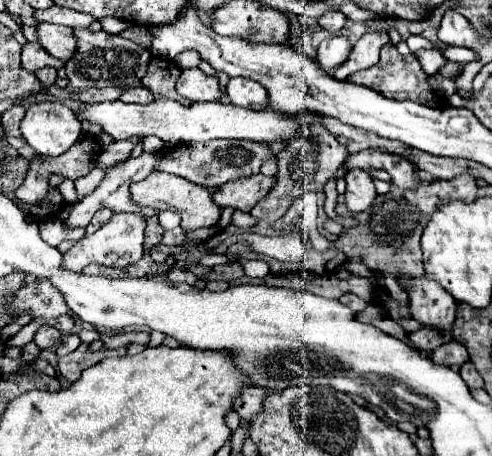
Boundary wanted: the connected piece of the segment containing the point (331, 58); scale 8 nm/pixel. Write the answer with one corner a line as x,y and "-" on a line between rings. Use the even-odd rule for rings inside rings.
328,37
318,47
316,61
322,69
336,69
338,65
342,65
348,59
350,51
352,51
352,45
348,43
346,37

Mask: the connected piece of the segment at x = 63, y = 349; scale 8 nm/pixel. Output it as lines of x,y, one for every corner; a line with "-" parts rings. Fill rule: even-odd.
66,335
66,337
62,339
62,343
58,345
58,349
56,349
56,357
64,357
64,355
72,353
78,345
80,345
78,335

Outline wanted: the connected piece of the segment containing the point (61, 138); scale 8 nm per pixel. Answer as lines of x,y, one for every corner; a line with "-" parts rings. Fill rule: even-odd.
42,101
26,109
20,131
36,153
56,157
78,141
82,125
70,107
58,101

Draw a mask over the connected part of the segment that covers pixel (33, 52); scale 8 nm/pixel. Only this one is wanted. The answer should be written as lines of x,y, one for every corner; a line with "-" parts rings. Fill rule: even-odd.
26,43
24,49
22,49
22,67
30,73
36,73
38,69
42,67
54,67
55,69
60,69
64,63
62,61
56,61
52,55
44,53
44,49
40,47
40,43

